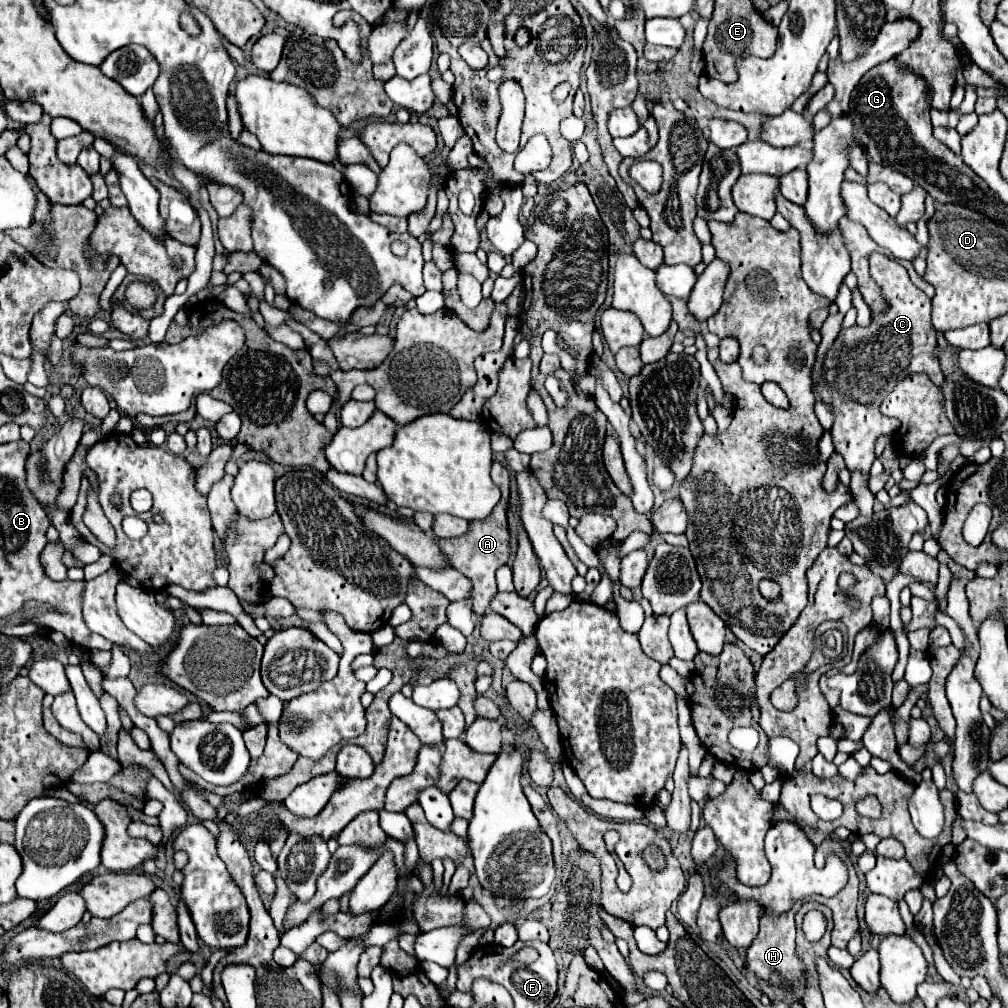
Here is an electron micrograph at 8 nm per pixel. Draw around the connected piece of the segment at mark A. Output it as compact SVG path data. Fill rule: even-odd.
M500 463L492 465L492 479L494 483L500 487L502 491L502 499L500 503L494 507L494 511L490 513L490 517L486 521L472 521L468 525L468 531L462 537L454 537L454 539L440 539L440 549L444 551L448 563L458 569L460 573L468 575L468 579L472 581L472 603L474 603L474 613L476 615L484 615L490 609L490 599L496 595L496 569L508 563L510 557L510 533L508 533L508 499L510 499L510 475L506 471L506 467L502 467Z

